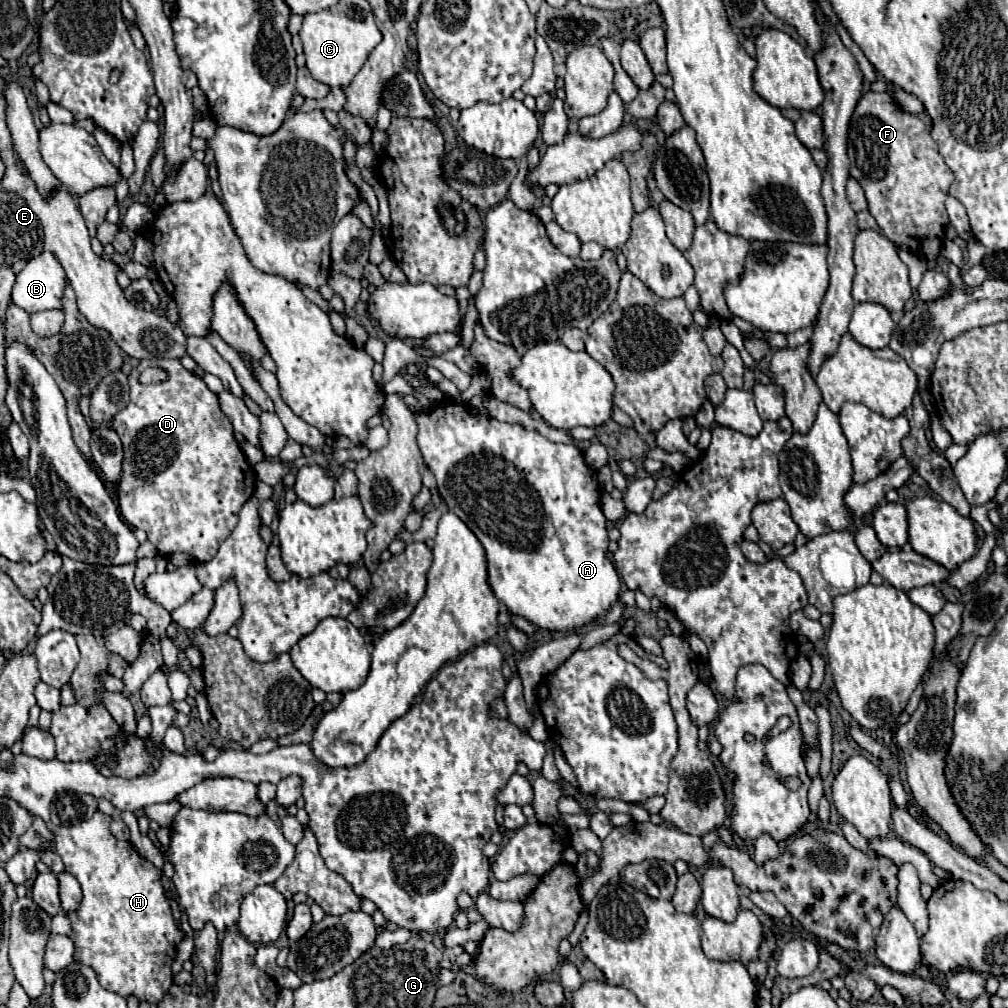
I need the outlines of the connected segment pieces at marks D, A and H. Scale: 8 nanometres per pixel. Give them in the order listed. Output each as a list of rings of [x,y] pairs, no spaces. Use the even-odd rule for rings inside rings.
[[[141,360],[141,364],[129,374],[129,386],[131,404],[111,420],[111,426],[123,444],[123,472],[117,480],[117,494],[125,494],[117,496],[121,516],[129,526],[147,534],[147,540],[157,548],[159,556],[167,558],[183,552],[199,564],[209,562],[217,554],[219,544],[237,526],[241,506],[253,496],[257,480],[255,470],[247,464],[247,458],[233,436],[233,426],[219,408],[217,394],[211,392],[197,374],[185,370],[179,360]],[[149,366],[165,368],[167,380],[159,384],[139,384],[139,374]]]
[[[445,400],[443,404],[437,404],[427,412],[417,412],[415,422],[419,428],[417,446],[421,450],[425,466],[435,476],[439,496],[447,502],[449,510],[453,514],[457,514],[469,526],[469,530],[479,538],[479,542],[485,550],[485,558],[487,558],[489,586],[491,586],[495,598],[501,604],[505,604],[509,608],[509,612],[527,618],[531,624],[535,624],[539,628],[545,628],[551,632],[561,632],[561,630],[581,628],[589,620],[593,620],[599,614],[603,614],[605,610],[609,610],[613,602],[617,602],[621,584],[619,584],[619,576],[617,576],[617,570],[615,570],[611,558],[607,558],[609,538],[607,538],[607,520],[605,520],[601,506],[599,506],[601,490],[599,490],[597,474],[587,466],[585,456],[579,448],[569,446],[569,444],[555,444],[555,442],[547,440],[545,436],[541,436],[537,430],[527,430],[521,424],[507,424],[507,422],[499,422],[499,420],[485,416],[485,414],[475,414],[469,406],[455,402],[455,400]]]
[[[95,812],[93,818],[79,826],[59,826],[53,830],[53,846],[61,856],[65,870],[71,872],[83,890],[83,900],[77,910],[67,912],[71,920],[71,942],[75,944],[75,960],[95,970],[101,986],[123,998],[135,996],[139,1002],[159,1004],[173,984],[171,966],[175,962],[175,948],[183,940],[183,932],[173,918],[171,900],[161,882],[161,870],[141,858],[129,840],[121,842],[109,832],[111,816]]]

